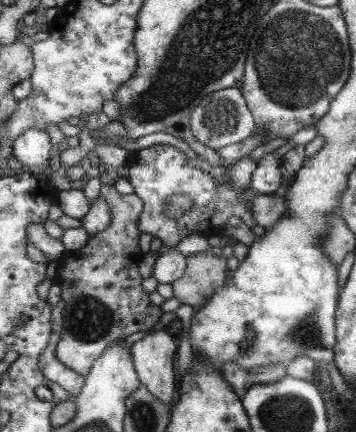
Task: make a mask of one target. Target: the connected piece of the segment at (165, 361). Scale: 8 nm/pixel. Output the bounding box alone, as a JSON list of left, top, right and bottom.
[132,328,175,406]

